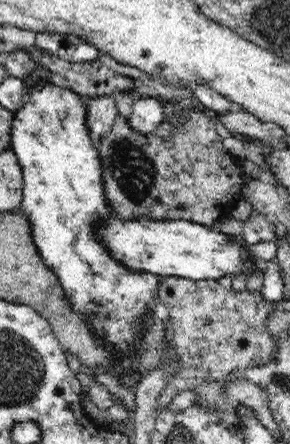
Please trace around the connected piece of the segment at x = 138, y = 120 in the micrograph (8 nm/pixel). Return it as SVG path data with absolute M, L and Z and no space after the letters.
M141 96L132 104L130 124L139 132L153 132L164 118L165 106L160 97Z

